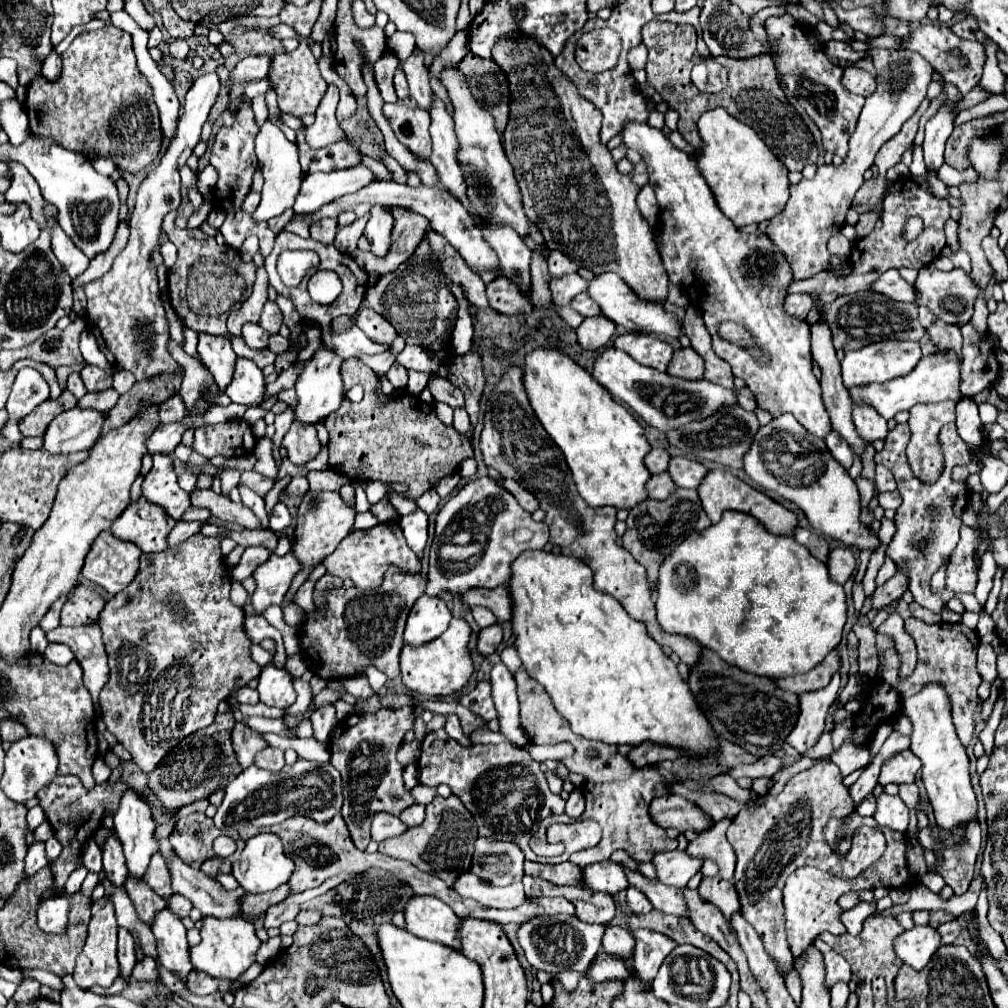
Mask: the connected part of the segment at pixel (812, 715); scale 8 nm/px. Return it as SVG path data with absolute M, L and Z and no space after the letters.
M836 674L826 688L806 692L800 696L802 714L798 716L798 726L794 726L794 730L788 736L788 744L796 748L798 754L804 754L820 740L824 732L826 714L838 698L838 688L840 688L840 674Z

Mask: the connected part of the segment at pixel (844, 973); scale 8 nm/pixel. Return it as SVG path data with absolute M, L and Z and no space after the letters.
M816 940L814 942L814 946L822 952L822 956L824 956L824 964L826 964L826 982L824 982L824 986L826 986L826 990L830 990L836 982L850 982L850 976L852 976L852 972L850 972L850 966L848 966L848 962L840 956L840 954L836 954L826 942L822 942L822 940Z

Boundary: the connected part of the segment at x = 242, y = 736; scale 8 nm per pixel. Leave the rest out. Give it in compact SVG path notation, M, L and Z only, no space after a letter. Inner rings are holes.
M244 724L234 726L232 744L234 744L234 752L238 756L238 764L242 768L252 766L254 764L254 754L258 754L258 750L262 750L262 746L266 746L264 738L258 732L244 726Z

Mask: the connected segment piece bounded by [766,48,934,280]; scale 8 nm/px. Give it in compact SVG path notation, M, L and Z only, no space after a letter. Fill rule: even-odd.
M872 48L870 54L876 66L878 88L872 96L866 98L862 114L856 122L856 130L850 136L850 148L844 162L840 166L820 166L812 180L802 178L798 184L790 186L790 200L786 208L778 216L768 220L766 234L784 254L786 262L792 268L794 280L810 278L830 266L826 244L832 234L844 226L844 218L852 204L852 198L864 184L864 172L874 164L880 146L894 134L898 134L902 124L918 110L920 102L926 98L928 84L932 82L934 68L918 52ZM820 176L836 176L836 188Z

